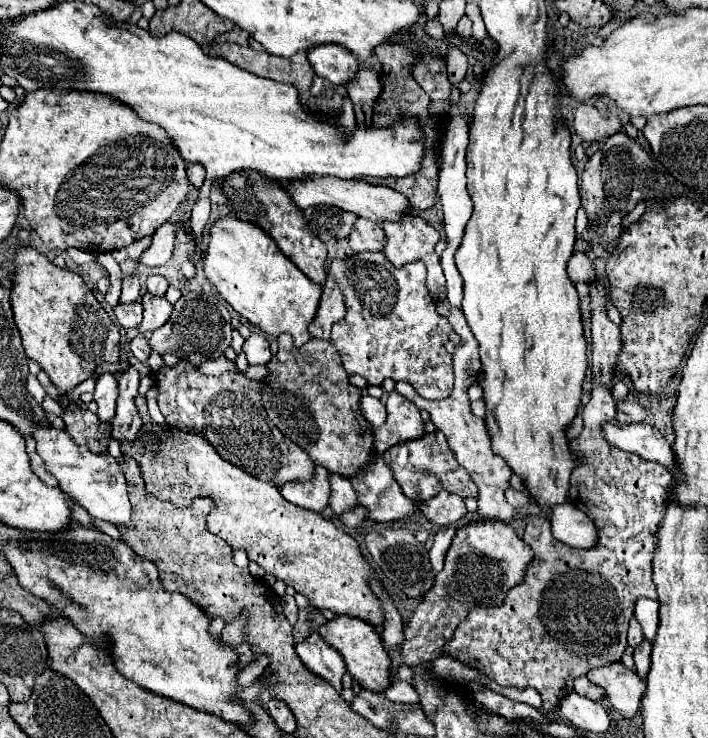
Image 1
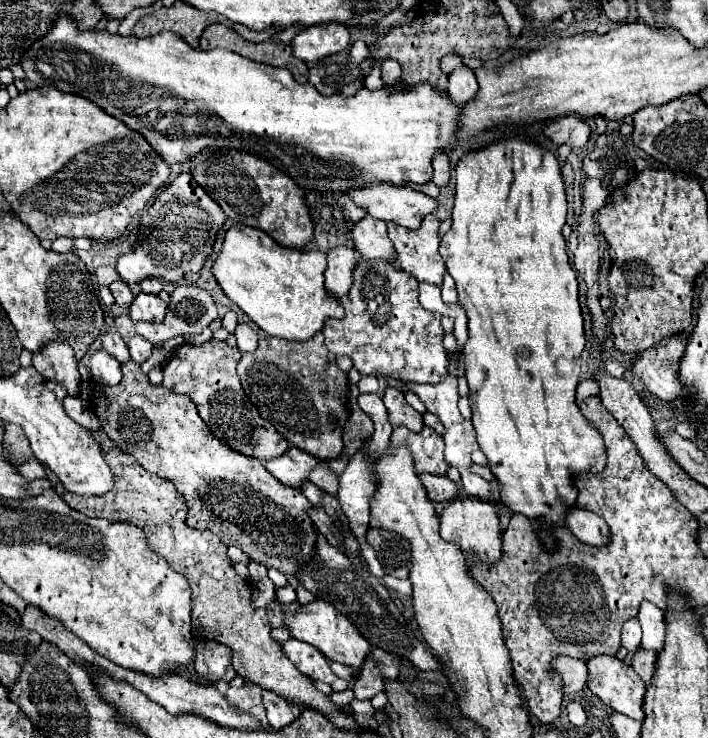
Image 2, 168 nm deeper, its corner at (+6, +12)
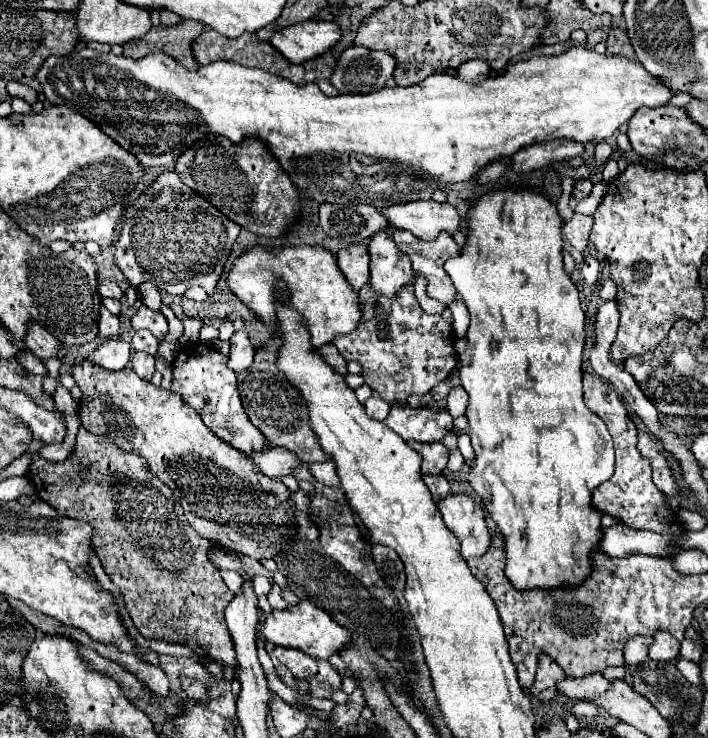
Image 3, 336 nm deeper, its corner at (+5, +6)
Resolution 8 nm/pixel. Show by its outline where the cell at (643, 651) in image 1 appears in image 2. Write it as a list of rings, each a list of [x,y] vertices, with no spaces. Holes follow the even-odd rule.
[[[639,648],[631,658],[633,670],[639,674],[641,680],[645,680],[645,684],[651,682],[651,676],[655,674],[655,664],[657,664],[657,652],[649,652],[643,648]]]

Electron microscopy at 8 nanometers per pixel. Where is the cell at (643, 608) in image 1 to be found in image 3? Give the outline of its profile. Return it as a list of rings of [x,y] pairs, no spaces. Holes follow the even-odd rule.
[[[656,630],[656,634],[652,636],[652,644],[650,644],[650,658],[652,660],[674,660],[680,652],[680,642],[676,642],[676,638],[668,632],[668,630]]]

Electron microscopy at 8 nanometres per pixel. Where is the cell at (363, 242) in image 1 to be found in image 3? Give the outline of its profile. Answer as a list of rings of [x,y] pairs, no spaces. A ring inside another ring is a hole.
[[[378,230],[368,242],[370,284],[380,294],[396,294],[414,276],[410,258],[392,242],[386,230]]]

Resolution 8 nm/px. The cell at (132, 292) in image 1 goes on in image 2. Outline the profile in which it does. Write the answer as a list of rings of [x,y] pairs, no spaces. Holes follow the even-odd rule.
[[[181,172],[173,182],[169,182],[153,204],[139,212],[139,240],[117,260],[121,280],[135,284],[153,276],[177,282],[187,272],[199,272],[213,252],[213,244],[225,222],[227,218],[221,206],[207,196],[207,192],[191,178],[189,172]]]

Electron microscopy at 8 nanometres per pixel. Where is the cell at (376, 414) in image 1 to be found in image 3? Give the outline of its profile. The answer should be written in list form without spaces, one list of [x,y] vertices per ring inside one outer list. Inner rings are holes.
[[[370,396],[366,402],[364,402],[364,408],[366,408],[366,414],[378,422],[384,422],[386,416],[388,416],[388,410],[390,410],[390,404],[384,402],[380,396]]]

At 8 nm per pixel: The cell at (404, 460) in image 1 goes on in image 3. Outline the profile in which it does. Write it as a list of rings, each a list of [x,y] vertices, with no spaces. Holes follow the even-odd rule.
[[[408,442],[410,448],[414,448],[420,456],[422,456],[422,474],[442,474],[448,462],[448,450],[444,448],[442,442],[430,442],[430,444],[422,444],[422,442]]]

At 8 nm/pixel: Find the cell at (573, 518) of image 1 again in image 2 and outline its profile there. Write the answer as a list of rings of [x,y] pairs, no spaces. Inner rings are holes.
[[[571,508],[569,516],[567,516],[567,528],[585,544],[591,544],[591,546],[607,546],[609,544],[607,522],[595,512]]]

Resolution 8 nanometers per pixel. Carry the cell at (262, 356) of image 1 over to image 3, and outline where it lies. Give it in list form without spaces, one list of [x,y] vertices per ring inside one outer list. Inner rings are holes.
[[[244,330],[236,332],[230,338],[230,360],[228,360],[228,366],[234,372],[240,372],[240,370],[252,366],[252,358],[254,358],[254,346],[252,346],[248,334]]]

